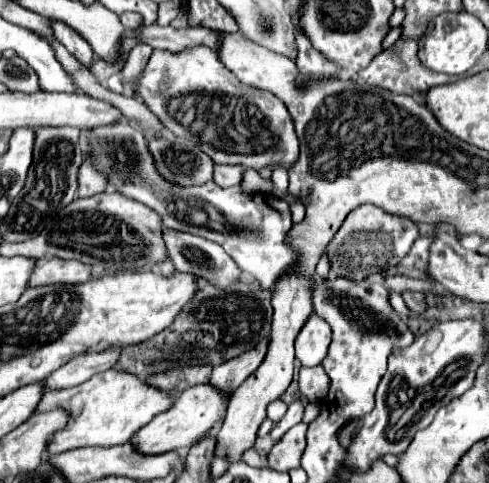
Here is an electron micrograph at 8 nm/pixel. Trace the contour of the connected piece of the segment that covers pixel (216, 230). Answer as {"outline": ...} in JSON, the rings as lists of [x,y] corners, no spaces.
{"outline":[[[127,120],[91,130],[89,150],[97,168],[109,178],[111,190],[151,206],[163,218],[167,228],[217,242],[237,262],[237,266],[243,272],[253,274],[265,290],[273,290],[279,278],[297,264],[299,252],[285,242],[285,236],[293,226],[291,210],[281,198],[275,198],[273,194],[247,194],[239,186],[219,188],[215,182],[191,188],[165,182],[153,166],[145,136]]]}

